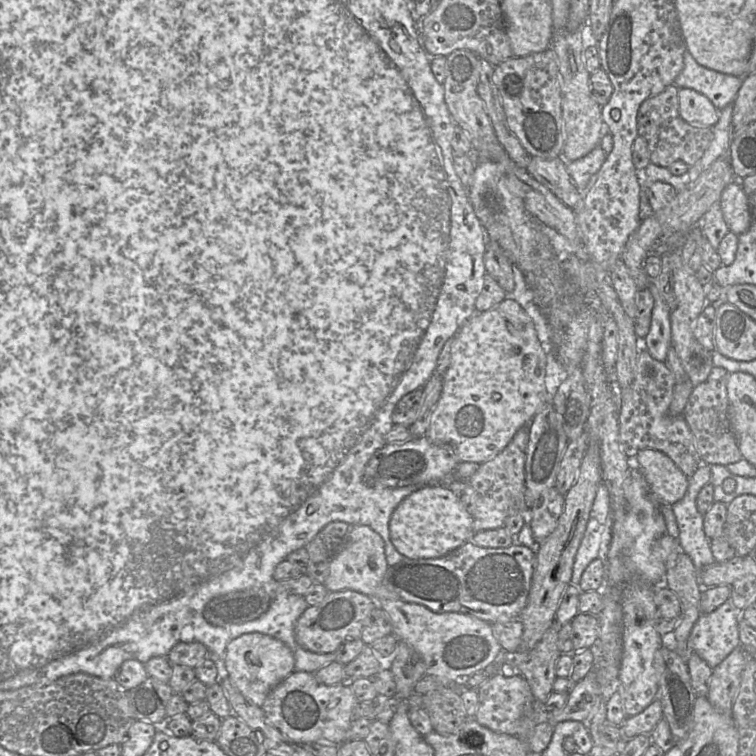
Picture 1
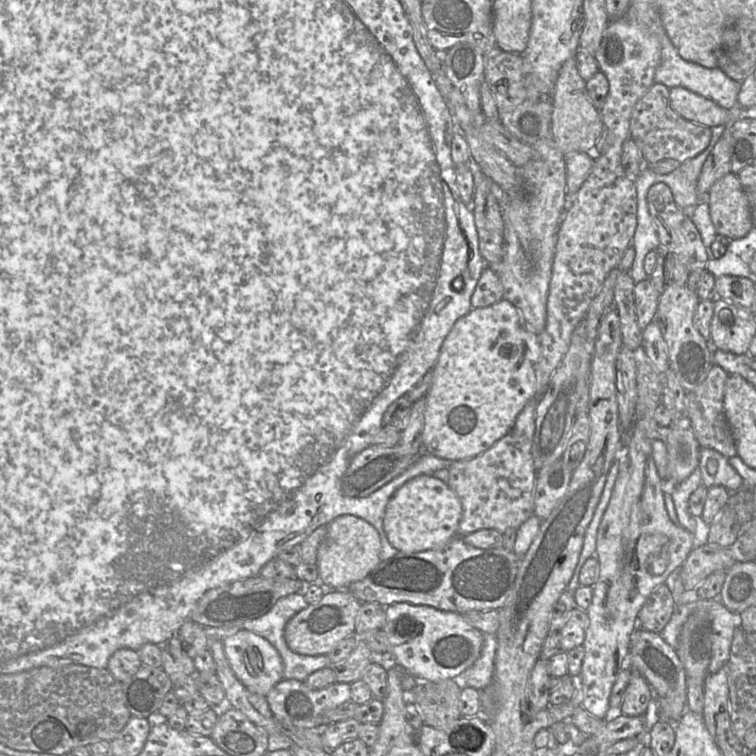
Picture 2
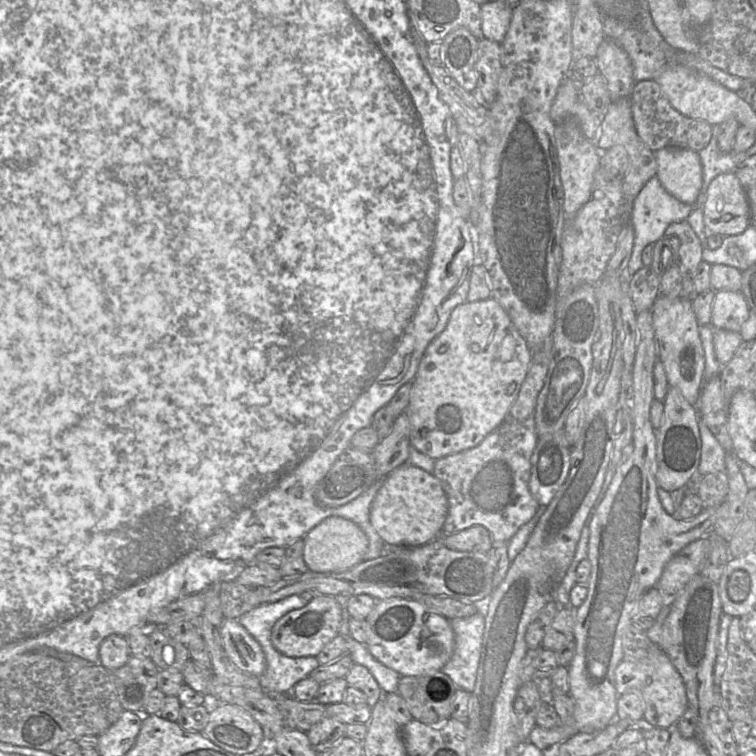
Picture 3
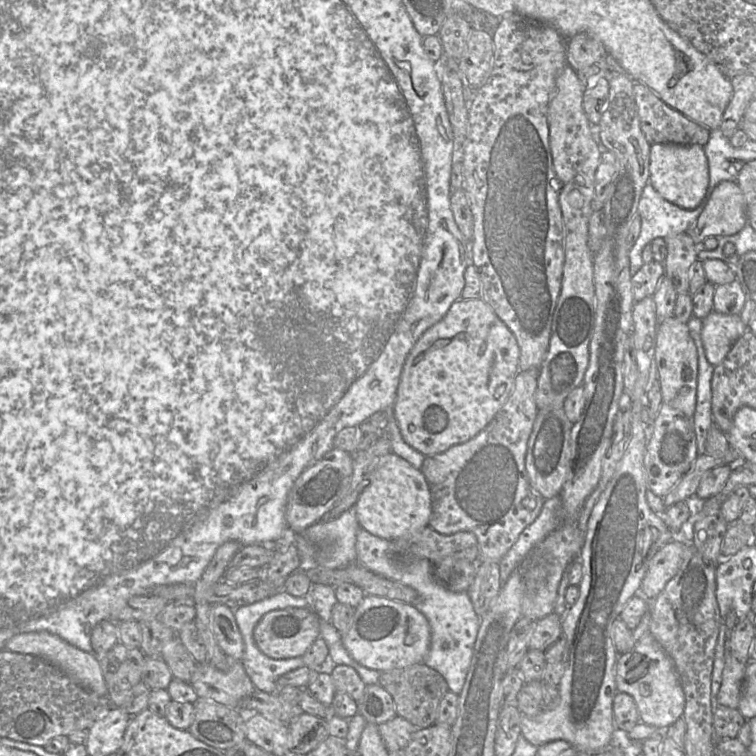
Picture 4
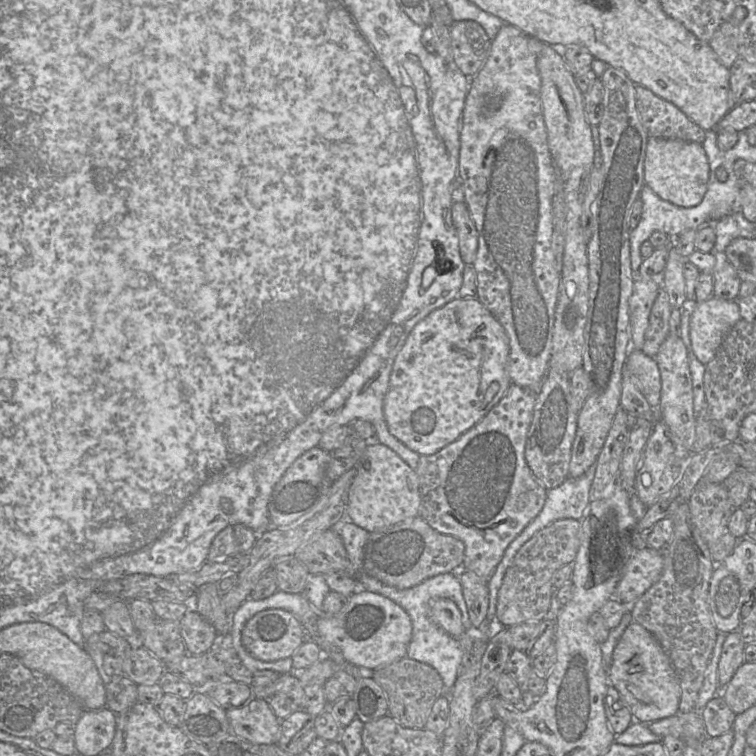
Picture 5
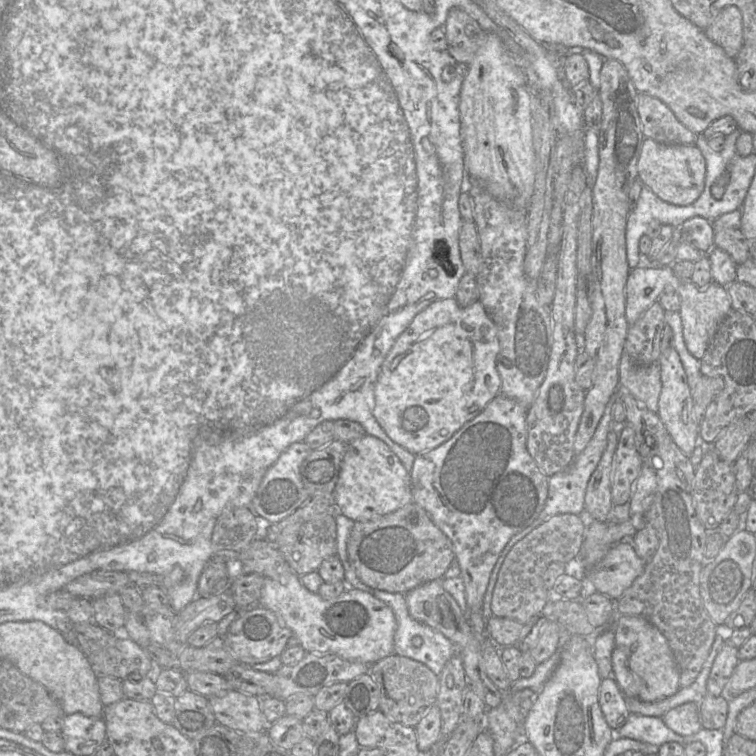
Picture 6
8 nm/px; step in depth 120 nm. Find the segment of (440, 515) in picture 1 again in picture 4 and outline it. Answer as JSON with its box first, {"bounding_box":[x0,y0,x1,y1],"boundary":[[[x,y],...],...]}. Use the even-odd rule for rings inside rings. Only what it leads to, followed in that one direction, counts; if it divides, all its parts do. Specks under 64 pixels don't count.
{"bounding_box":[355,452,432,540],"boundary":[[[390,452],[379,461],[368,485],[355,503],[360,527],[386,540],[416,533],[429,524],[432,501],[428,482],[420,469]]]}

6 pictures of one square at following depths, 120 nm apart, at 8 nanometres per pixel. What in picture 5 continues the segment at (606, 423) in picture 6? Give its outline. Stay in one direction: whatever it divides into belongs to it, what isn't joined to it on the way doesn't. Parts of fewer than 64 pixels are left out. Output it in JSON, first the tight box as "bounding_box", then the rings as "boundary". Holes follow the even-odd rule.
{"bounding_box":[486,463,597,623],"boundary":[[[593,463],[587,469],[587,471],[580,477],[576,477],[576,478],[567,477],[564,480],[564,482],[559,486],[547,490],[545,503],[541,511],[509,544],[509,546],[505,550],[505,553],[501,561],[499,562],[492,576],[488,580],[489,607],[488,607],[487,619],[486,619],[487,623],[496,621],[496,618],[497,618],[496,604],[497,604],[499,589],[501,587],[507,568],[510,566],[514,556],[516,555],[518,550],[522,547],[522,545],[526,543],[537,531],[553,523],[556,520],[565,519],[565,518],[573,518],[573,519],[581,520],[585,516],[585,513],[590,503],[589,491],[595,474],[596,465],[597,464]]]}

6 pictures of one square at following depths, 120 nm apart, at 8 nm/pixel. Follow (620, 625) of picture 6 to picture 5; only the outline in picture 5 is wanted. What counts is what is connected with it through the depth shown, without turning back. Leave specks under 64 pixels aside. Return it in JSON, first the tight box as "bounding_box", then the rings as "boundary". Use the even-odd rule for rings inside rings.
{"bounding_box":[608,621,679,724],"boundary":[[[636,621],[627,626],[614,649],[608,678],[628,703],[635,721],[649,724],[679,712],[678,675],[657,639]]]}

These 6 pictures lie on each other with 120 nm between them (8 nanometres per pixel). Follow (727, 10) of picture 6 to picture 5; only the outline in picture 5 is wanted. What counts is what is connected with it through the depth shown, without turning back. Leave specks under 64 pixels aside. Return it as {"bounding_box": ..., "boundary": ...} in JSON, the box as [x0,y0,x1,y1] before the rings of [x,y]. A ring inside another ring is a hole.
{"bounding_box":[708,7,747,69],"boundary":[[[737,7],[728,21],[722,23],[708,43],[721,63],[728,69],[739,57],[737,51],[738,26],[747,16],[744,7]]]}

